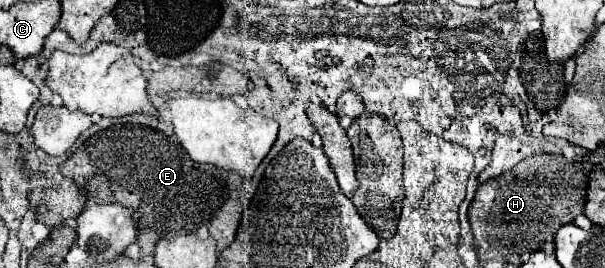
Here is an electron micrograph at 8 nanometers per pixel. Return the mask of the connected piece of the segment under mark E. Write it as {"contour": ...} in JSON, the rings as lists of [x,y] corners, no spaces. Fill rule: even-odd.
{"contour":[[[115,123],[85,139],[81,147],[77,147],[77,151],[63,161],[63,173],[71,181],[75,181],[79,191],[87,193],[97,191],[101,175],[107,175],[107,199],[111,197],[115,203],[125,205],[133,213],[137,227],[137,243],[141,249],[153,249],[155,243],[167,235],[167,231],[169,237],[173,237],[199,229],[201,225],[209,223],[227,201],[227,185],[219,167],[201,163],[197,165],[195,161],[191,161],[191,157],[187,157],[187,151],[173,135],[165,135],[157,129],[143,127],[137,123]]]}

